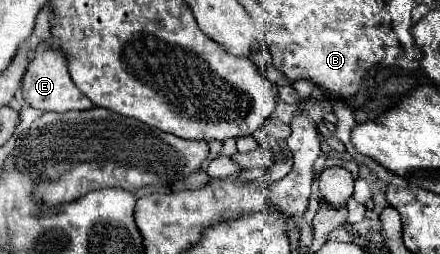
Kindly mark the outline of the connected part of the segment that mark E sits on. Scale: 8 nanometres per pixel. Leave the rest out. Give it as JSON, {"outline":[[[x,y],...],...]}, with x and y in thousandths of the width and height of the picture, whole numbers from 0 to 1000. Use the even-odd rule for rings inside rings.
{"outline":[[[91,177],[59,272],[55,319],[50,319],[50,366],[55,390],[95,437],[127,437],[127,445],[145,445],[145,437],[195,437],[209,429],[214,406],[164,327],[155,272],[150,272],[150,224],[141,224],[141,209],[118,185],[105,193],[100,177]]]}

